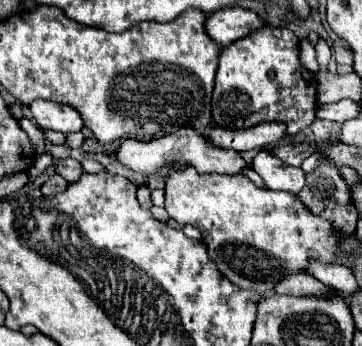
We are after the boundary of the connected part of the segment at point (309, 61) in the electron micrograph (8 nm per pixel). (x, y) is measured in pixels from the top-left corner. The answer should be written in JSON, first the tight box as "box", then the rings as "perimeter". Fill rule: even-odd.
{"box":[300,45,318,73],"perimeter":[[[300,45],[300,61],[302,65],[312,71],[312,73],[318,73],[318,63],[316,63],[316,51],[312,45]]]}

